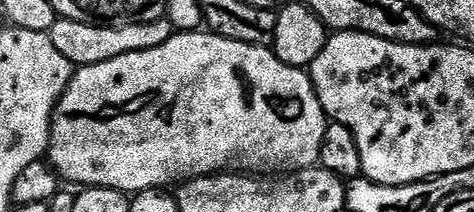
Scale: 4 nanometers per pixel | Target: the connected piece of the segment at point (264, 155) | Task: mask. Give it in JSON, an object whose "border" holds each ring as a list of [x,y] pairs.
{"border":[[[176,32],[164,44],[160,44],[156,48],[148,48],[140,52],[128,52],[124,56],[116,56],[112,60],[104,60],[104,64],[92,64],[91,66],[84,66],[75,69],[74,78],[68,84],[66,91],[62,93],[62,98],[58,105],[54,107],[54,117],[50,119],[50,149],[48,151],[48,161],[53,166],[55,172],[58,174],[59,179],[70,182],[79,182],[77,185],[82,188],[89,188],[92,186],[107,186],[113,190],[120,190],[123,192],[137,192],[140,190],[156,190],[159,188],[170,188],[175,184],[188,182],[192,178],[202,178],[205,174],[217,174],[225,171],[227,168],[242,168],[238,166],[267,166],[270,170],[278,170],[274,172],[293,172],[295,170],[308,170],[311,169],[318,162],[320,156],[320,144],[324,144],[324,132],[326,131],[327,117],[324,108],[320,104],[318,94],[314,91],[314,84],[310,81],[309,73],[305,69],[297,66],[289,66],[284,64],[276,55],[273,49],[264,46],[253,46],[252,44],[244,44],[236,40],[228,40],[222,38],[219,34],[213,32]]]}

